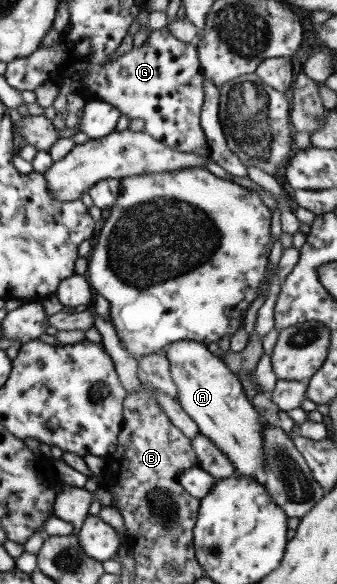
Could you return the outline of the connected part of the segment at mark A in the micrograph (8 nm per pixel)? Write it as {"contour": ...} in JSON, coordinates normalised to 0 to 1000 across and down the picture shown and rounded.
{"contour":[[[537,582],[490,592],[490,613],[501,620],[501,644],[525,663],[519,682],[537,700],[582,724],[588,741],[614,748],[691,796],[700,815],[721,815],[721,820],[777,827],[777,815],[786,808],[786,777],[780,777],[780,716],[733,687],[733,680],[697,646],[668,622],[647,610],[626,606],[611,592],[579,584]]]}

